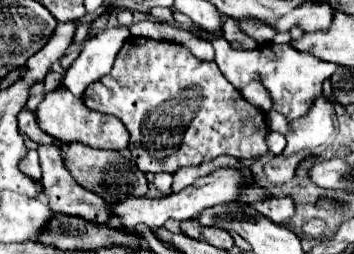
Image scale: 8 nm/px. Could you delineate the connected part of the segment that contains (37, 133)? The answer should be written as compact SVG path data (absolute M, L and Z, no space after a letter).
M26 108L18 114L18 128L20 128L22 134L26 134L26 136L28 136L30 140L34 140L36 144L54 144L54 146L62 146L60 140L54 140L52 136L44 134L44 132L34 124L34 112L30 112L30 110L26 110Z

